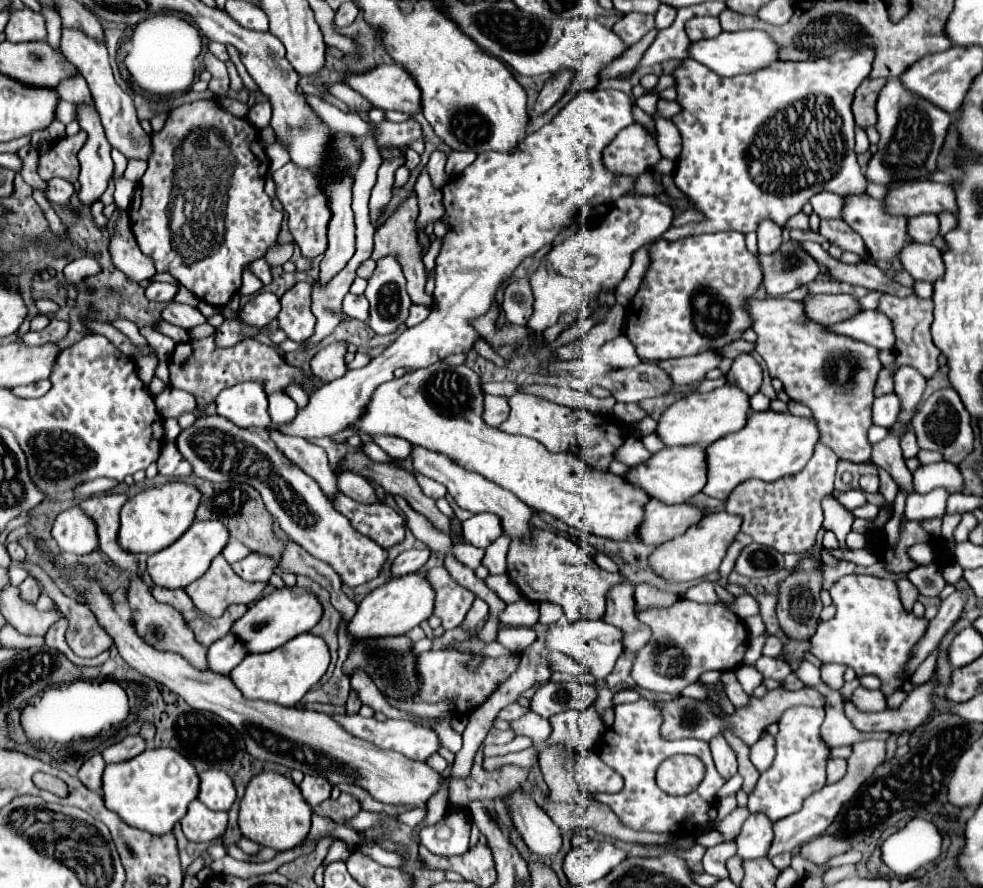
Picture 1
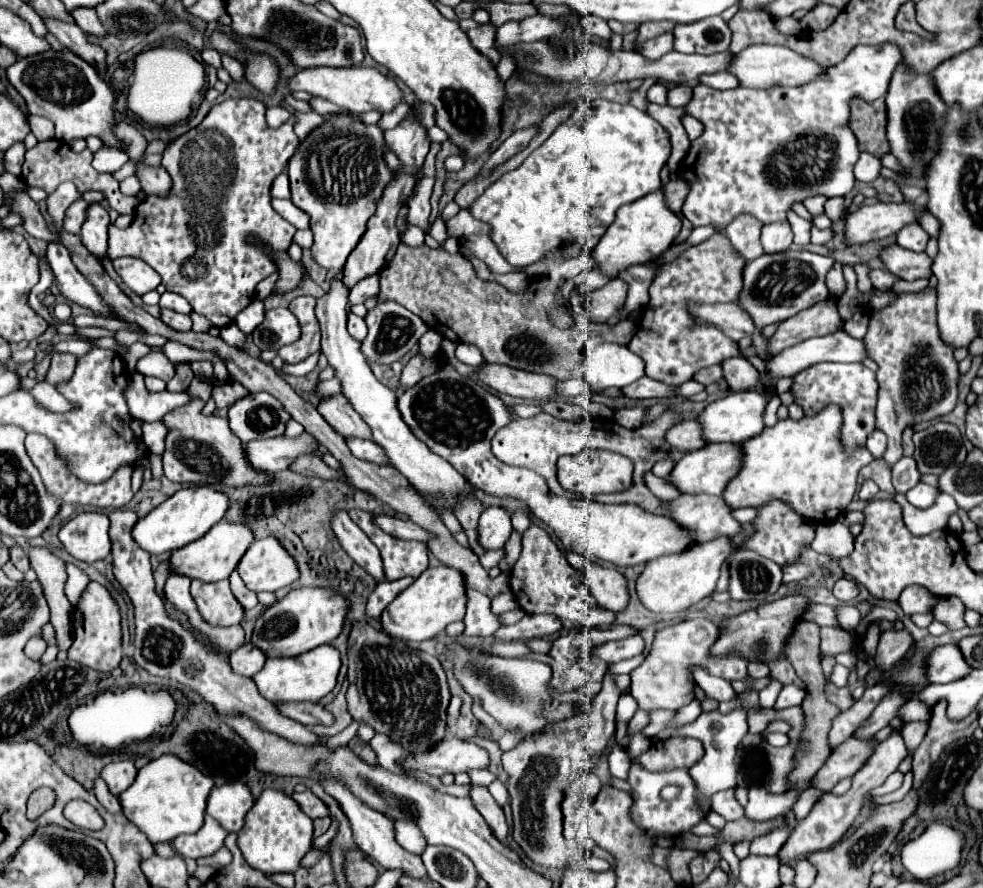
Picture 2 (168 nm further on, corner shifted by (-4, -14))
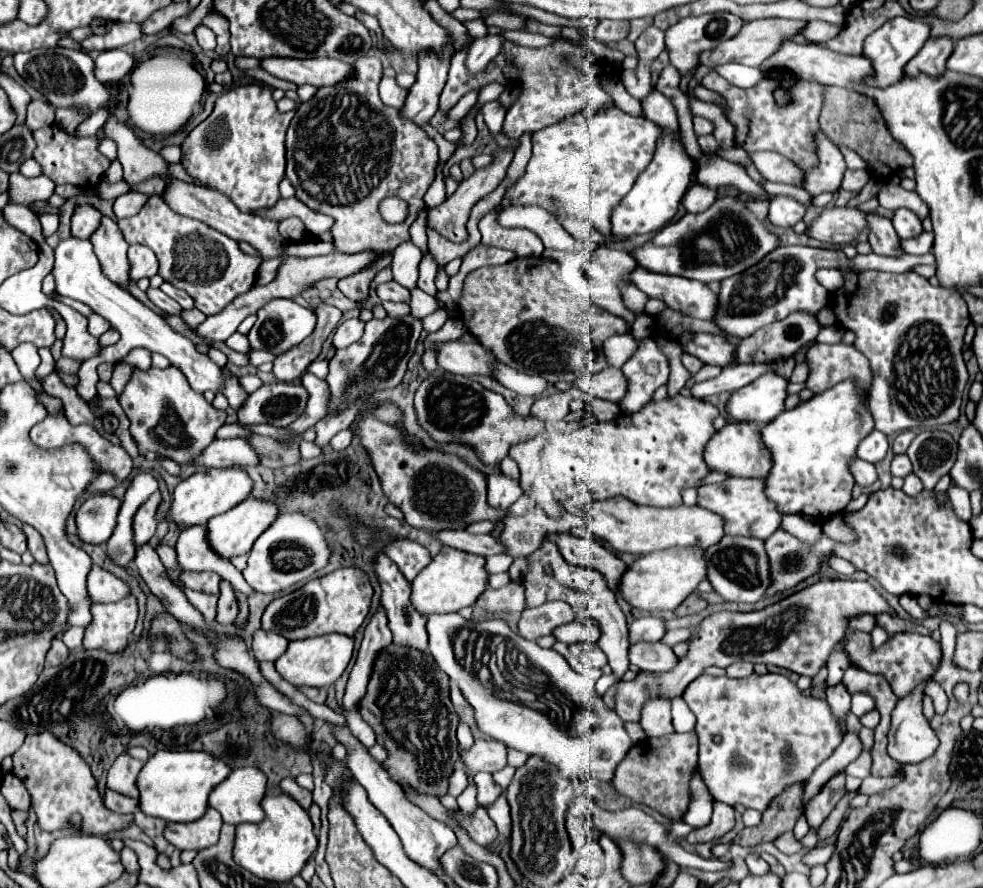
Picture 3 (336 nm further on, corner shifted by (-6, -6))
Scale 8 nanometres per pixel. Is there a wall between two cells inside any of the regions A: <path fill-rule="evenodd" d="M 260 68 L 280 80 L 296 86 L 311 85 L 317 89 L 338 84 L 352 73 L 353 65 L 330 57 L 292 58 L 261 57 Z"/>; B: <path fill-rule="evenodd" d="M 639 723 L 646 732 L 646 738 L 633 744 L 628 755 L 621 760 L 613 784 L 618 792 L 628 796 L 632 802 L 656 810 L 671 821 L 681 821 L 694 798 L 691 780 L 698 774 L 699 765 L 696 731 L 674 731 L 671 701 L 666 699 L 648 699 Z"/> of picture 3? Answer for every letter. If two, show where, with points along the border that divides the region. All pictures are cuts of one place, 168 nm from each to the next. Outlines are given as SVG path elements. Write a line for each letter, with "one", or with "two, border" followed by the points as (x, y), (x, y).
A: one
B: two, border (674, 731), (656, 738), (646, 737)

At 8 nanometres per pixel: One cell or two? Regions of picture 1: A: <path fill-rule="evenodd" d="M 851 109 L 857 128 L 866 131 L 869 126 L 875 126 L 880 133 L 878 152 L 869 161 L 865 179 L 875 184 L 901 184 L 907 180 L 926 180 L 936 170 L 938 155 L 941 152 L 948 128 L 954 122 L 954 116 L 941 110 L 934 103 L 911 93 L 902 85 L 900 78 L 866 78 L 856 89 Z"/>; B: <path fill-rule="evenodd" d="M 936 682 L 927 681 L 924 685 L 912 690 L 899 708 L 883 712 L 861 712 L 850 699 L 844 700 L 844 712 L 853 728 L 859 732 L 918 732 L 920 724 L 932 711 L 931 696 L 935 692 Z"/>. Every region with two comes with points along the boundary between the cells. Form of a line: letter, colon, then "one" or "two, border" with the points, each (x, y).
A: two, border (887, 79), (877, 93), (874, 107), (876, 111), (875, 125)
B: one

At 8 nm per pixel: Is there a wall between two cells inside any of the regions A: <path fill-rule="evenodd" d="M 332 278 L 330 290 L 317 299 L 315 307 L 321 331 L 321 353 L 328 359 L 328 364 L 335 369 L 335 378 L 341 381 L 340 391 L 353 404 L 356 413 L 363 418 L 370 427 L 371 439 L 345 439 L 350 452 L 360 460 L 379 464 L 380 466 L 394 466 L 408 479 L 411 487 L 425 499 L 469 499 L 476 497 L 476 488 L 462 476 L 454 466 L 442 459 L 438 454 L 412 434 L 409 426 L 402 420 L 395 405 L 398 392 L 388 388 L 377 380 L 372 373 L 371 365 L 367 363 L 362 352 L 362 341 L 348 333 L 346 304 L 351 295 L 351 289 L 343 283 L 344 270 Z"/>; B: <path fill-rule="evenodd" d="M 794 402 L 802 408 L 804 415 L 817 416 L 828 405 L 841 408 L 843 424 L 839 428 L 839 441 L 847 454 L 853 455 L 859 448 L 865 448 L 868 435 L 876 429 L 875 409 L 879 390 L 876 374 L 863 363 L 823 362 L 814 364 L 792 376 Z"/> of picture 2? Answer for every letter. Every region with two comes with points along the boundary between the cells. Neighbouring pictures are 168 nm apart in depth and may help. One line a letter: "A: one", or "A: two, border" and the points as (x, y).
A: two, border (371, 439), (387, 453), (391, 464)
B: one

